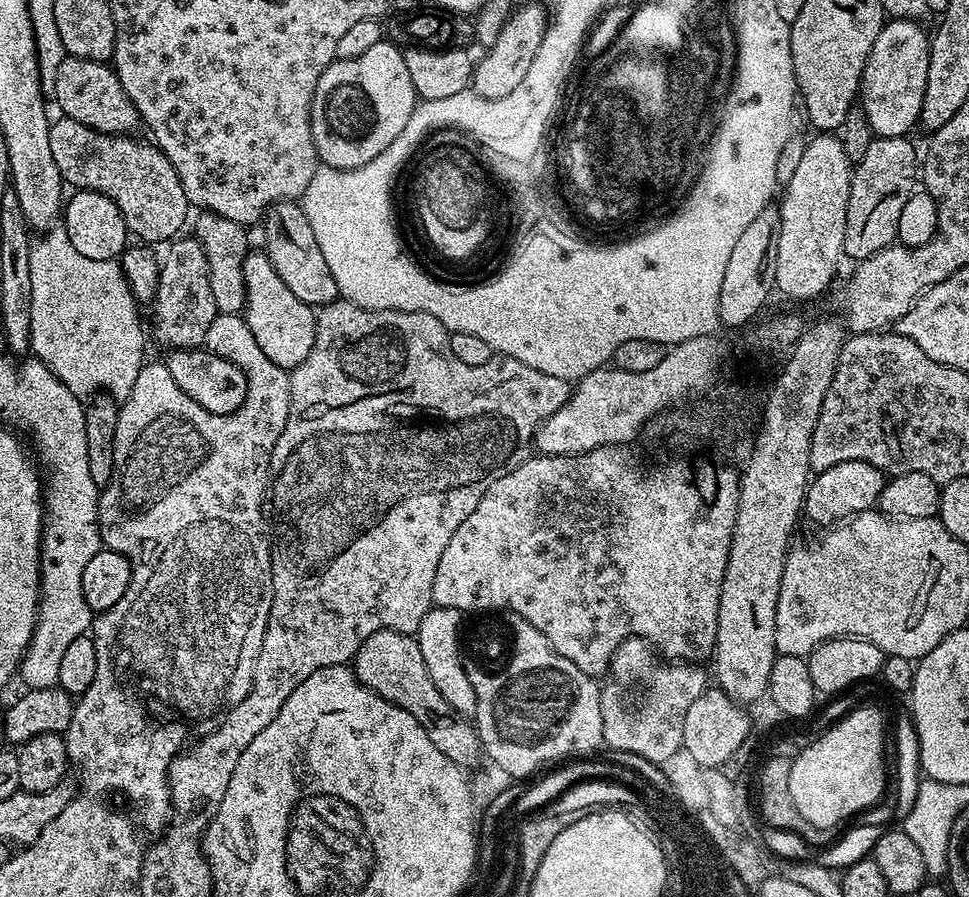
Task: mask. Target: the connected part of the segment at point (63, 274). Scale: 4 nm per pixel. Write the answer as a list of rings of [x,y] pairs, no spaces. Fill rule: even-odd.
[[[53,226],[43,233],[41,240],[37,239],[33,243],[30,250],[30,352],[37,360],[41,360],[50,371],[61,380],[66,386],[66,390],[70,390],[75,396],[81,398],[91,398],[97,394],[104,393],[110,395],[117,402],[123,402],[130,394],[130,390],[134,390],[134,378],[138,378],[141,368],[146,363],[144,357],[144,328],[140,325],[140,312],[138,301],[133,296],[130,286],[124,277],[124,271],[120,269],[116,260],[95,260],[94,258],[86,258],[86,254],[78,254],[78,250],[74,250],[74,246],[70,242],[68,232],[62,226]]]

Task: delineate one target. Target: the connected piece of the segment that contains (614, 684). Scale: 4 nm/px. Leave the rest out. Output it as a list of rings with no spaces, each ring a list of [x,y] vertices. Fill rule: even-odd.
[[[636,637],[623,640],[612,655],[600,688],[604,744],[614,751],[629,751],[654,764],[666,765],[669,758],[682,748],[682,726],[686,710],[690,710],[690,702],[694,702],[694,698],[701,696],[709,687],[709,673],[707,676],[700,668],[703,667],[696,662],[665,662],[647,640],[639,640]]]

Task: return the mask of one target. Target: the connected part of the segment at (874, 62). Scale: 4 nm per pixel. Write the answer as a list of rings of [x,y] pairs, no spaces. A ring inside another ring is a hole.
[[[889,19],[884,25],[884,29],[878,34],[878,38],[874,38],[874,46],[870,50],[870,54],[866,58],[866,66],[864,73],[860,79],[860,95],[859,99],[862,101],[862,107],[866,118],[870,122],[873,133],[876,136],[908,136],[911,133],[911,128],[914,129],[920,123],[920,115],[922,114],[922,100],[926,98],[926,78],[930,74],[930,36],[926,31],[924,33],[925,25],[914,20],[894,20]]]

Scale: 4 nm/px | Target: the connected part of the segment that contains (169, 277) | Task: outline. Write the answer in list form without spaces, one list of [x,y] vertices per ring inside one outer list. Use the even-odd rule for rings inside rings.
[[[176,238],[167,245],[168,253],[160,260],[160,277],[156,294],[151,301],[152,316],[156,319],[156,340],[165,344],[165,349],[195,348],[199,349],[204,344],[206,330],[210,330],[210,322],[218,314],[214,306],[214,294],[210,294],[210,276],[208,274],[208,263],[202,246],[195,238]]]

